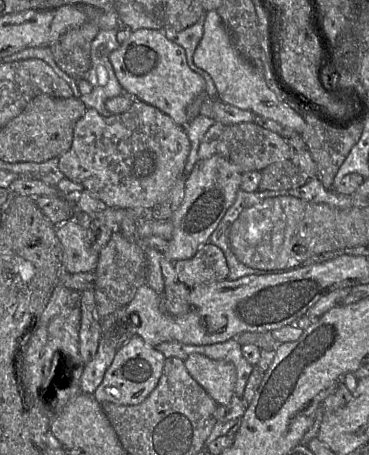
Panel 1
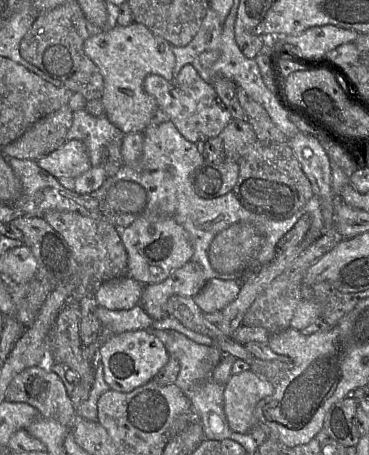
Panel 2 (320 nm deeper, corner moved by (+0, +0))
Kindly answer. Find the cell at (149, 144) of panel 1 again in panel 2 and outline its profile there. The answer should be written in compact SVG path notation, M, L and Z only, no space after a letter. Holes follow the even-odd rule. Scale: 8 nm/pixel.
M80 140L66 141L52 153L36 160L36 163L56 179L75 179L92 167L87 148Z

